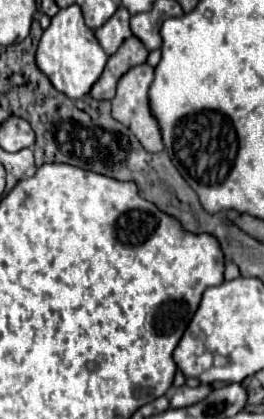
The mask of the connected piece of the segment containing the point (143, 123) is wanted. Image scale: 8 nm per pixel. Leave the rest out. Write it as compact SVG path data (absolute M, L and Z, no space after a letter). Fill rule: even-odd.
M143 63L143 65L137 65L137 67L129 69L119 79L119 83L117 83L117 95L111 101L111 115L113 115L113 119L117 119L119 123L123 123L125 127L129 127L133 131L133 135L139 139L139 143L145 147L145 151L159 153L159 151L163 151L163 139L161 139L157 121L153 119L153 115L149 111L149 97L147 97L149 85L153 81L153 71L155 71L153 67L149 67L147 63Z

